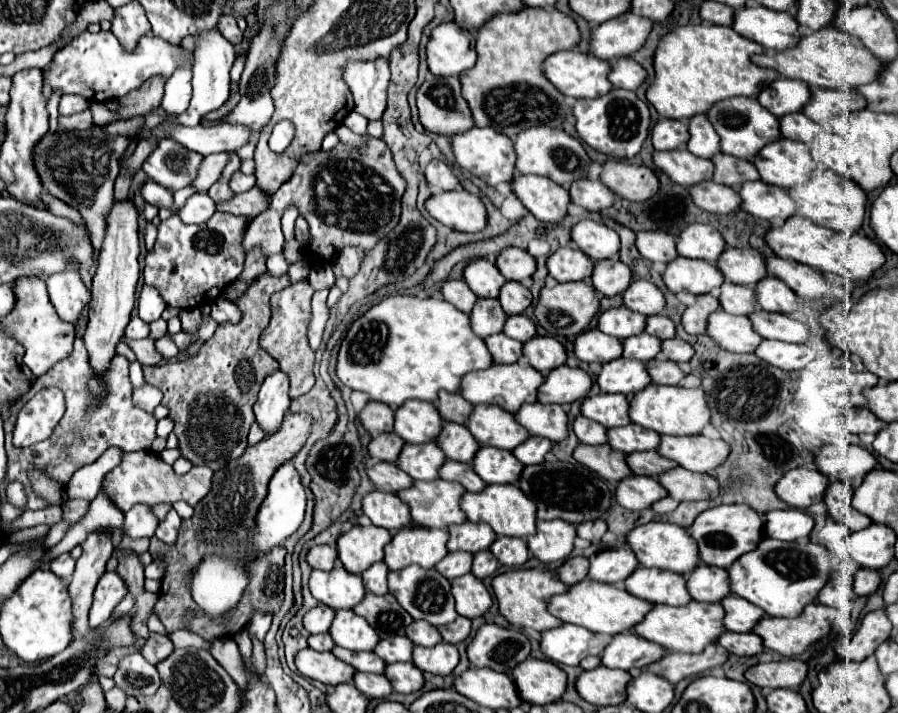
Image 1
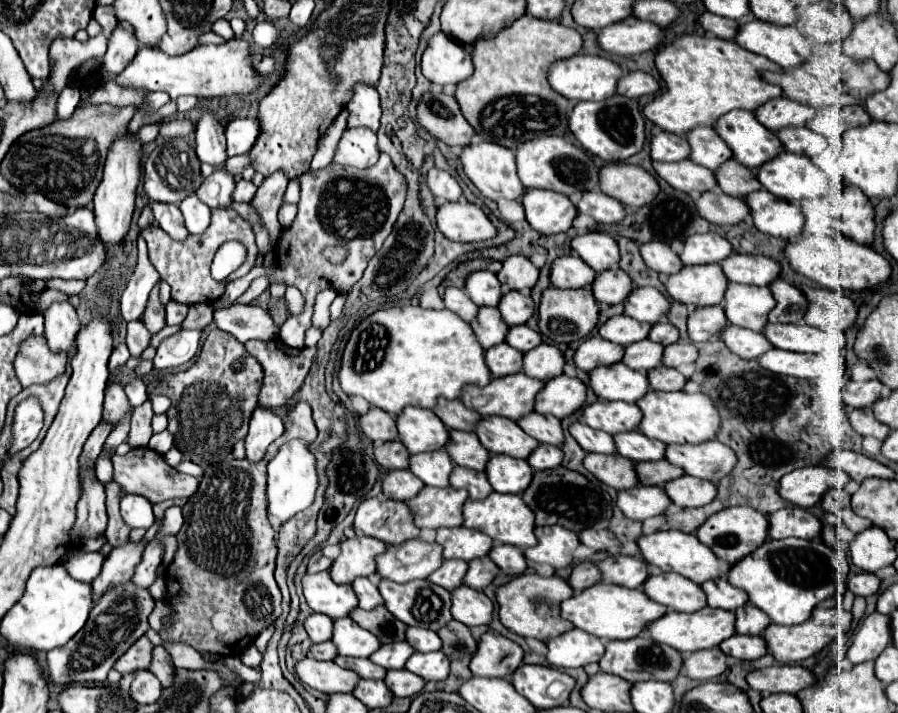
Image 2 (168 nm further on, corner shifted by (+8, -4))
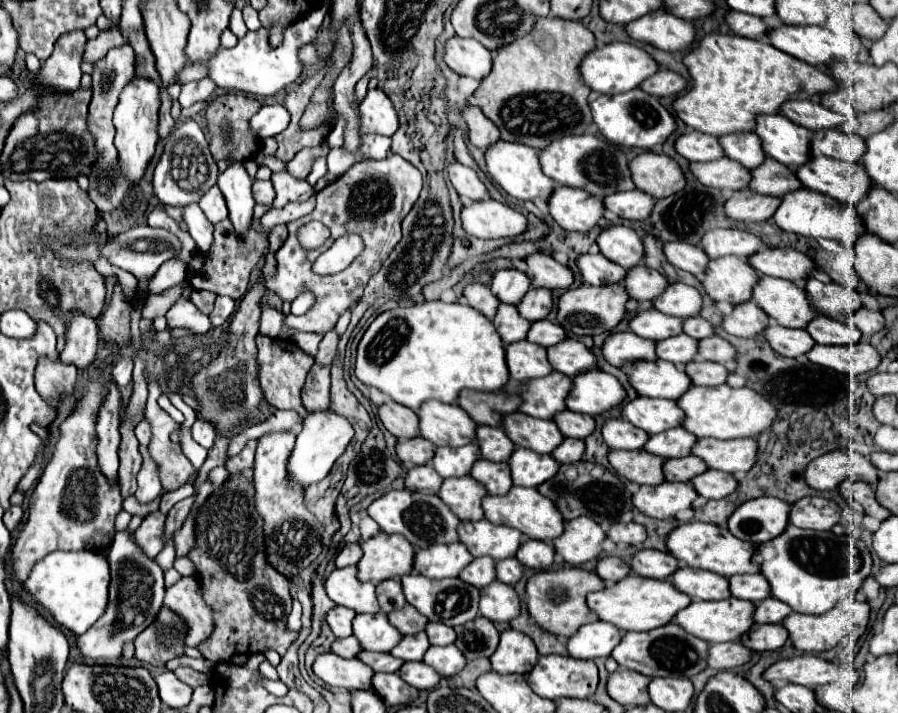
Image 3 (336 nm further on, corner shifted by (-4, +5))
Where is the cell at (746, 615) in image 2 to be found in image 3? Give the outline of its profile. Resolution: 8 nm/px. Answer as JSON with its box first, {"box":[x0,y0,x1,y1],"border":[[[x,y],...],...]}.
{"box":[755,597,791,623],"border":[[[767,597],[755,605],[755,623],[781,623],[791,613],[789,605],[775,597]]]}

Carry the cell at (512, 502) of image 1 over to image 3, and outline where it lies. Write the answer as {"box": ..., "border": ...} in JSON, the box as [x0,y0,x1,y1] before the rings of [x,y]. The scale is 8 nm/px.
{"box":[483,485,563,543],"border":[[[513,485],[509,489],[509,493],[505,493],[505,495],[487,495],[483,499],[483,511],[485,511],[487,521],[491,521],[495,525],[507,525],[507,527],[519,529],[529,539],[539,539],[539,541],[551,543],[555,537],[559,537],[563,533],[563,517],[561,517],[561,513],[537,489],[515,487]]]}

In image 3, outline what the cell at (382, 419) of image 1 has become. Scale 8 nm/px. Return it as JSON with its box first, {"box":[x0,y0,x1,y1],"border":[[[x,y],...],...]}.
{"box":[379,401,419,439],"border":[[[389,401],[379,407],[379,419],[383,421],[385,429],[399,439],[411,439],[419,435],[419,419],[417,415],[395,401]]]}

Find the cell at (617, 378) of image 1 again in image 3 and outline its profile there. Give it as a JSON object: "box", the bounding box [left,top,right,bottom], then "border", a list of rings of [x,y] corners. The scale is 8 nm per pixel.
{"box":[625,359,691,399],"border":[[[661,359],[625,365],[625,373],[637,395],[645,397],[677,399],[691,387],[691,381],[683,369],[677,369],[673,363]]]}

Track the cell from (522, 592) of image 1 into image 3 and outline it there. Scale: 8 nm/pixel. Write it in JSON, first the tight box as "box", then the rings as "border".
{"box":[525,567,605,637],"border":[[[579,567],[539,571],[533,577],[529,577],[529,581],[527,581],[527,591],[525,591],[527,611],[541,629],[545,629],[553,635],[571,637],[581,625],[597,621],[597,615],[585,603],[585,595],[589,591],[599,591],[603,587],[605,587],[605,583],[599,579],[597,573],[589,573]]]}

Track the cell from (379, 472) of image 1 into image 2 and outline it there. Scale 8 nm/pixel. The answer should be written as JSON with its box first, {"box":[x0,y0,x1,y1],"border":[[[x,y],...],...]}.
{"box":[383,470,425,502],"border":[[[393,470],[387,472],[387,476],[383,478],[383,494],[391,500],[401,502],[407,502],[417,496],[423,486],[425,484],[415,474],[411,474],[411,470]]]}

